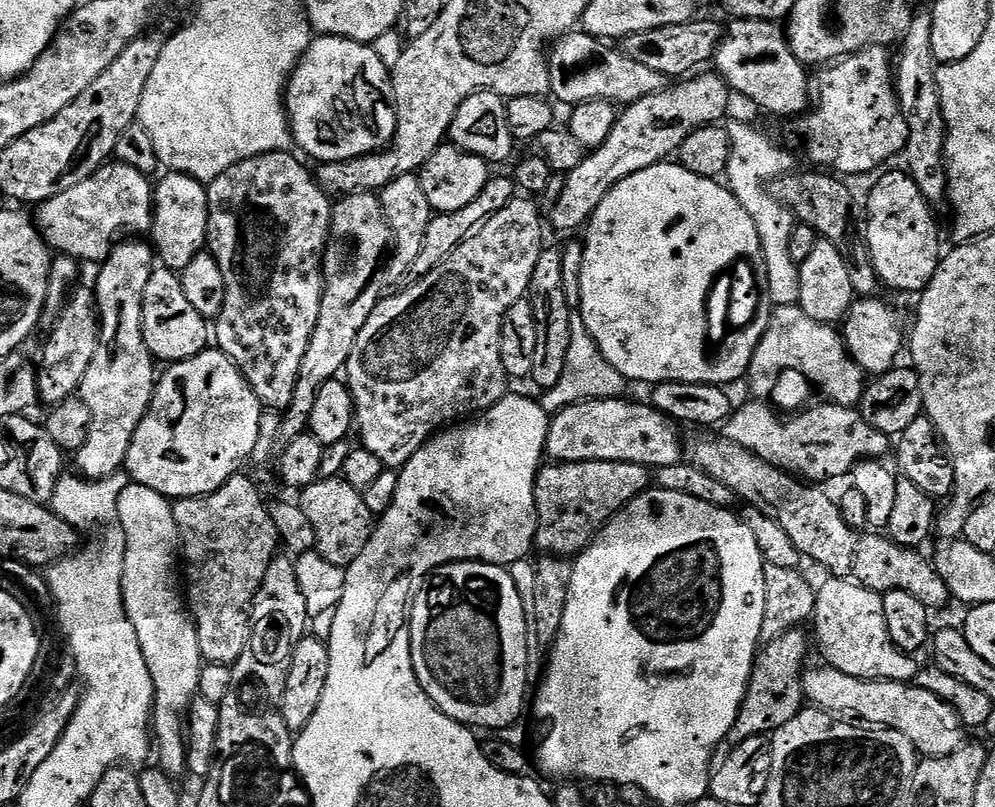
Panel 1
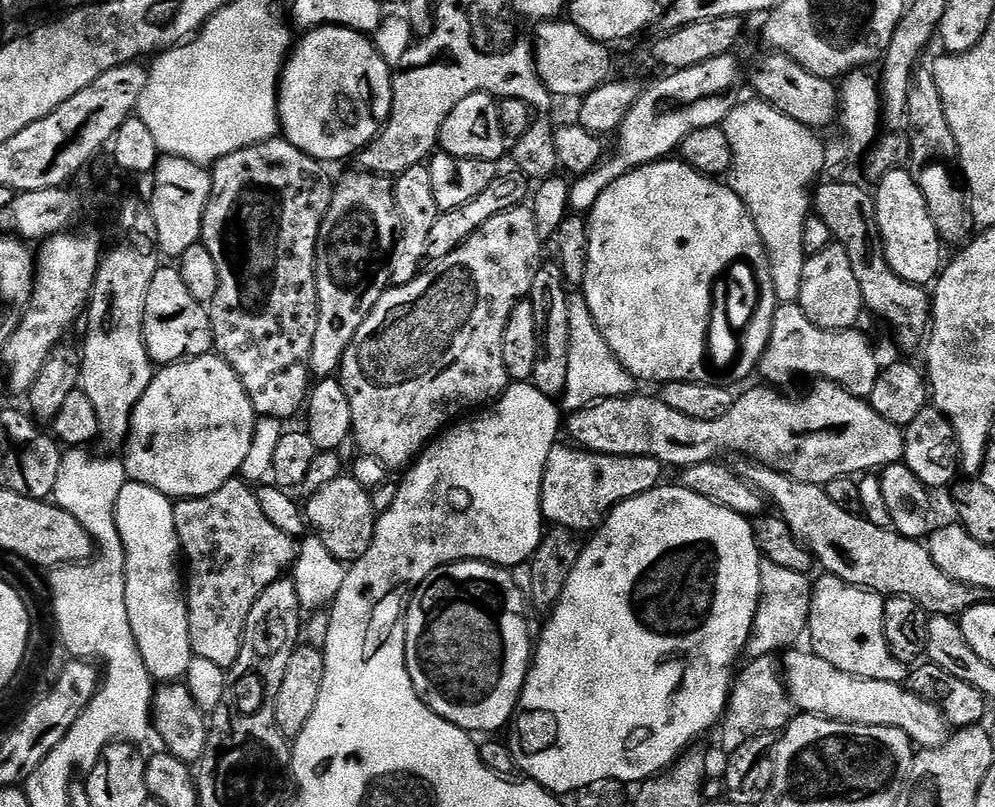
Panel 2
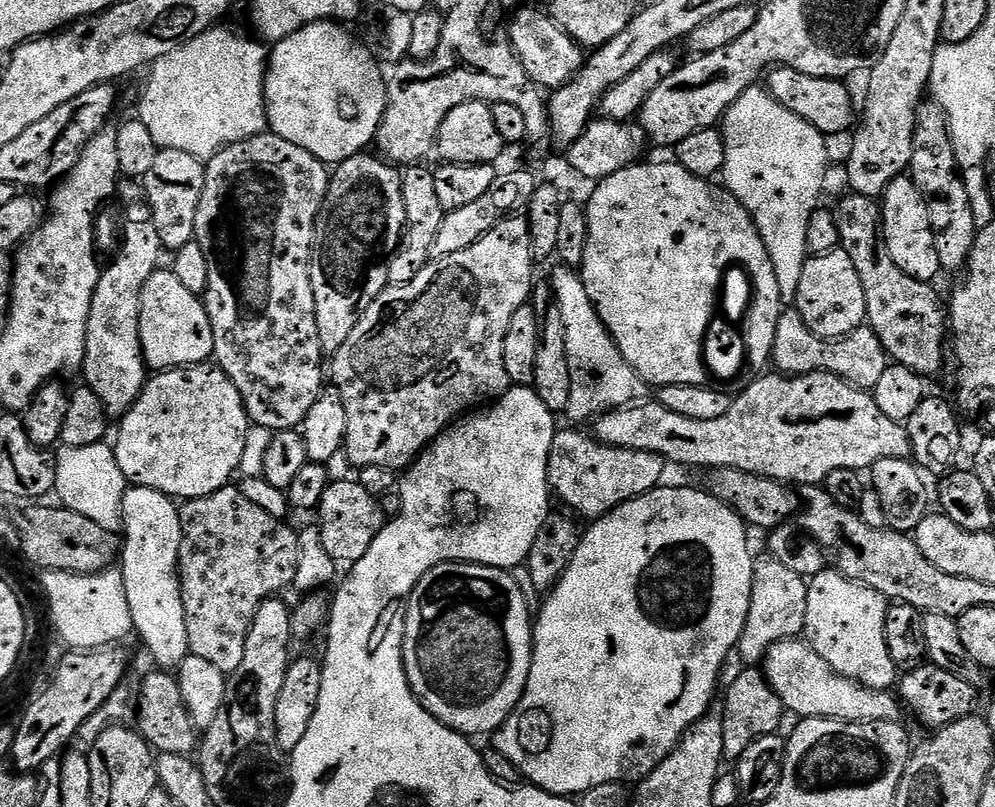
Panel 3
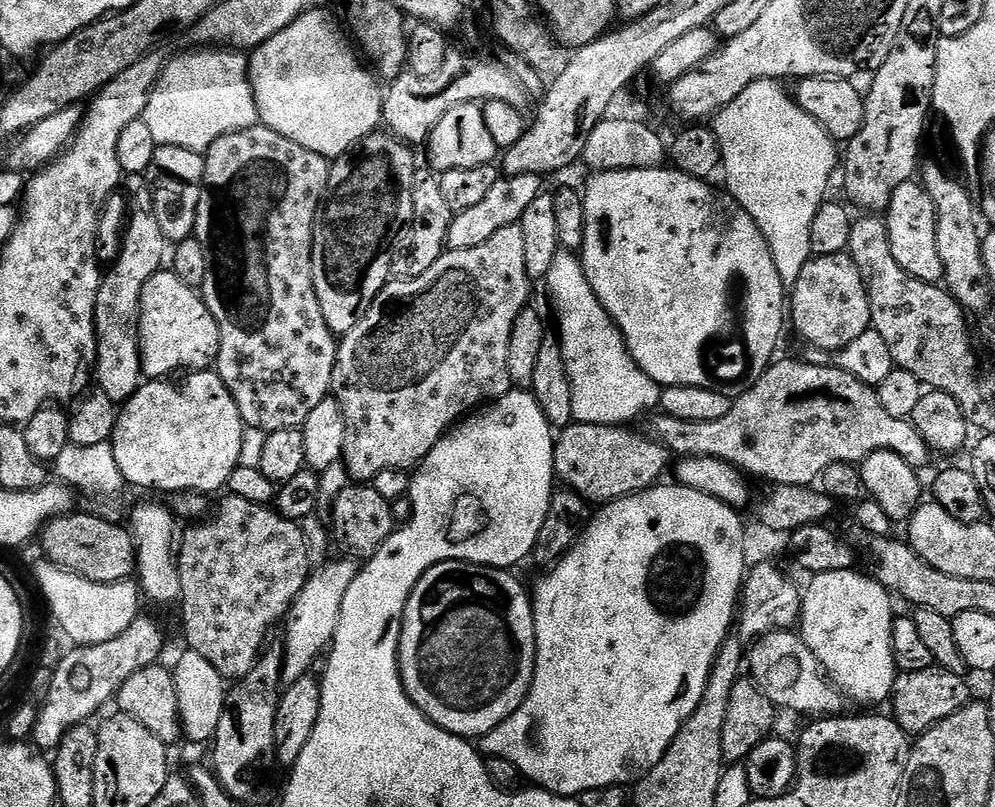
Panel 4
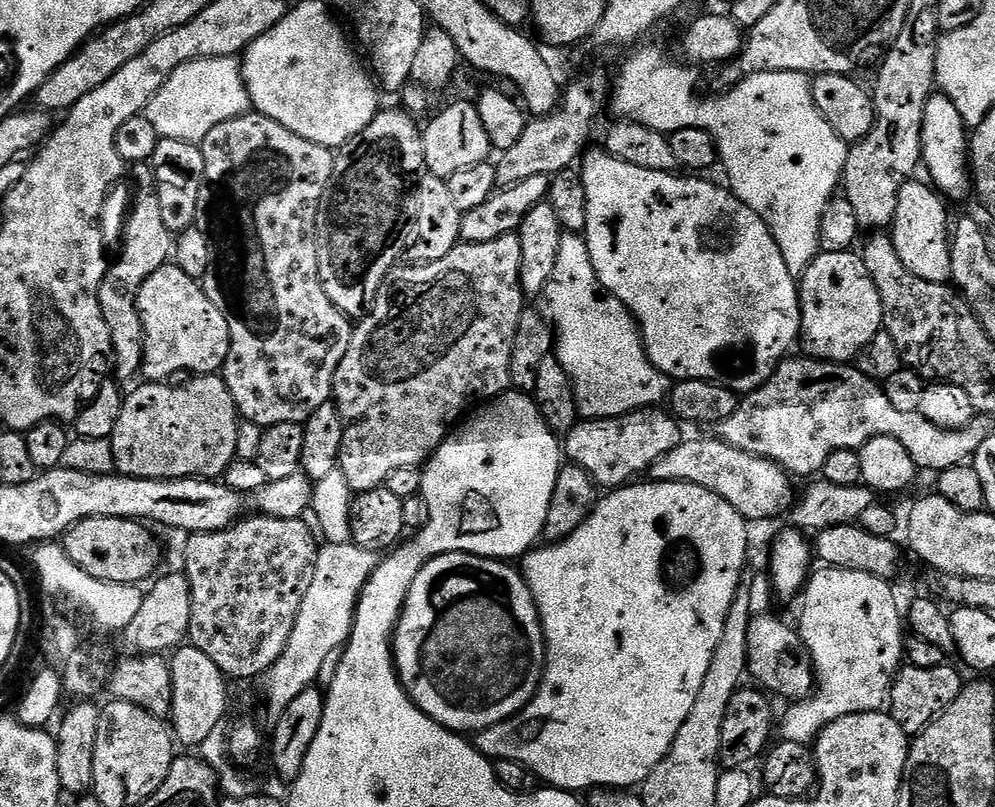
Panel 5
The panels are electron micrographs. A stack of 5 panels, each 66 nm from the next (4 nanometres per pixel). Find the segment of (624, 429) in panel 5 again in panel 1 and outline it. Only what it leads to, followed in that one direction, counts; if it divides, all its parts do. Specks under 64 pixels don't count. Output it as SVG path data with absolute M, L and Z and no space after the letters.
M548 462L536 476L536 542L541 553L575 557L624 505L648 491L654 476L634 462Z

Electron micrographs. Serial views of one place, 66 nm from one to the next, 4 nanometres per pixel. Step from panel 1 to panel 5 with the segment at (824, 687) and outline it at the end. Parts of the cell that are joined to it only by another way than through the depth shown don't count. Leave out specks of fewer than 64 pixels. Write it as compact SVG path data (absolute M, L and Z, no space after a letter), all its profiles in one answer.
M775 614L753 615L748 631L747 675L760 680L759 687L787 702L806 700L814 692L814 669L799 631L783 624Z

